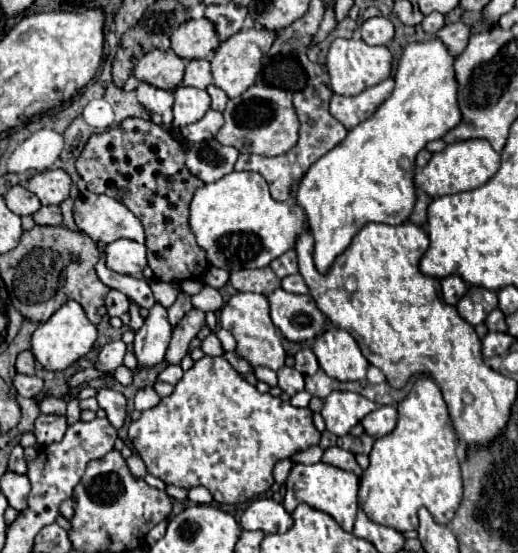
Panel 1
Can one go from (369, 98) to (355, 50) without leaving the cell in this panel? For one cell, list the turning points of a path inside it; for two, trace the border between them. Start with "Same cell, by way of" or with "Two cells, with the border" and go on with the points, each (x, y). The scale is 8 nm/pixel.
Two cells, with the border (335, 94), (353, 97), (362, 93), (364, 89), (368, 89), (369, 86), (378, 85), (378, 83), (385, 81), (385, 78), (392, 76)

